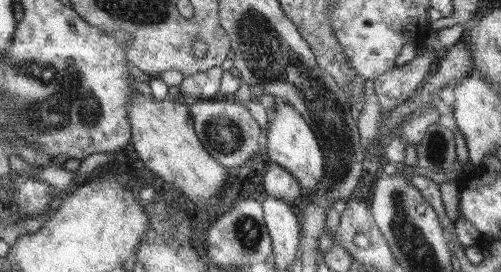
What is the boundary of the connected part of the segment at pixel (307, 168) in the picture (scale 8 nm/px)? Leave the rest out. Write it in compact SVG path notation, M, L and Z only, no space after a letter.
M279 100L275 113L269 116L267 156L272 164L285 167L298 179L303 188L302 198L309 199L318 190L318 185L324 178L324 169L327 168L325 154L314 129L289 102Z

